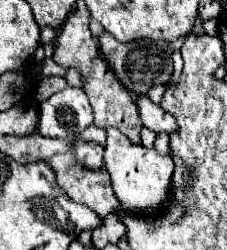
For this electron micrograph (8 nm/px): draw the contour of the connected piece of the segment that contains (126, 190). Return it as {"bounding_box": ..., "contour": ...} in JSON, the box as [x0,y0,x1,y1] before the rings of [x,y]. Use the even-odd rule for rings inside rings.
{"bounding_box":[105,128,173,218],"contour":[[[117,128],[107,130],[107,144],[105,144],[105,168],[111,174],[113,190],[121,202],[121,206],[137,218],[155,218],[165,212],[169,204],[169,194],[173,186],[173,160],[171,156],[161,156],[153,148],[145,148],[133,144],[125,134]]]}

